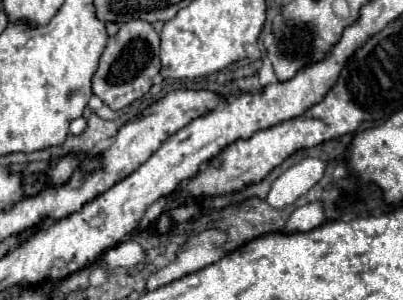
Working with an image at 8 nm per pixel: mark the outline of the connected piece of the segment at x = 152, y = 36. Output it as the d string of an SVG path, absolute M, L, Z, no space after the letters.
M133 19L129 23L123 23L117 35L109 37L99 59L99 67L93 75L93 93L111 109L123 109L141 99L151 89L159 69L159 35L147 21Z

